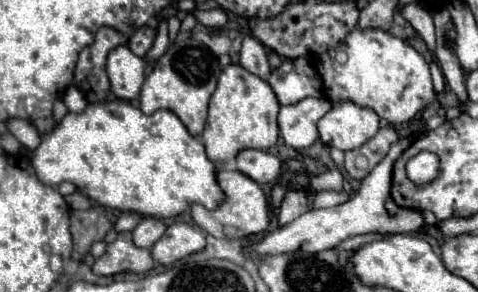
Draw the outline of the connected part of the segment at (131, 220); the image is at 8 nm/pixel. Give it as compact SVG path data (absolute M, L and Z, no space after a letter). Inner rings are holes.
M125 212L125 214L121 214L119 216L119 220L117 220L117 224L115 224L115 230L117 232L127 232L127 230L133 230L135 226L137 226L137 222L141 220L141 216L139 214L129 214L129 212Z

